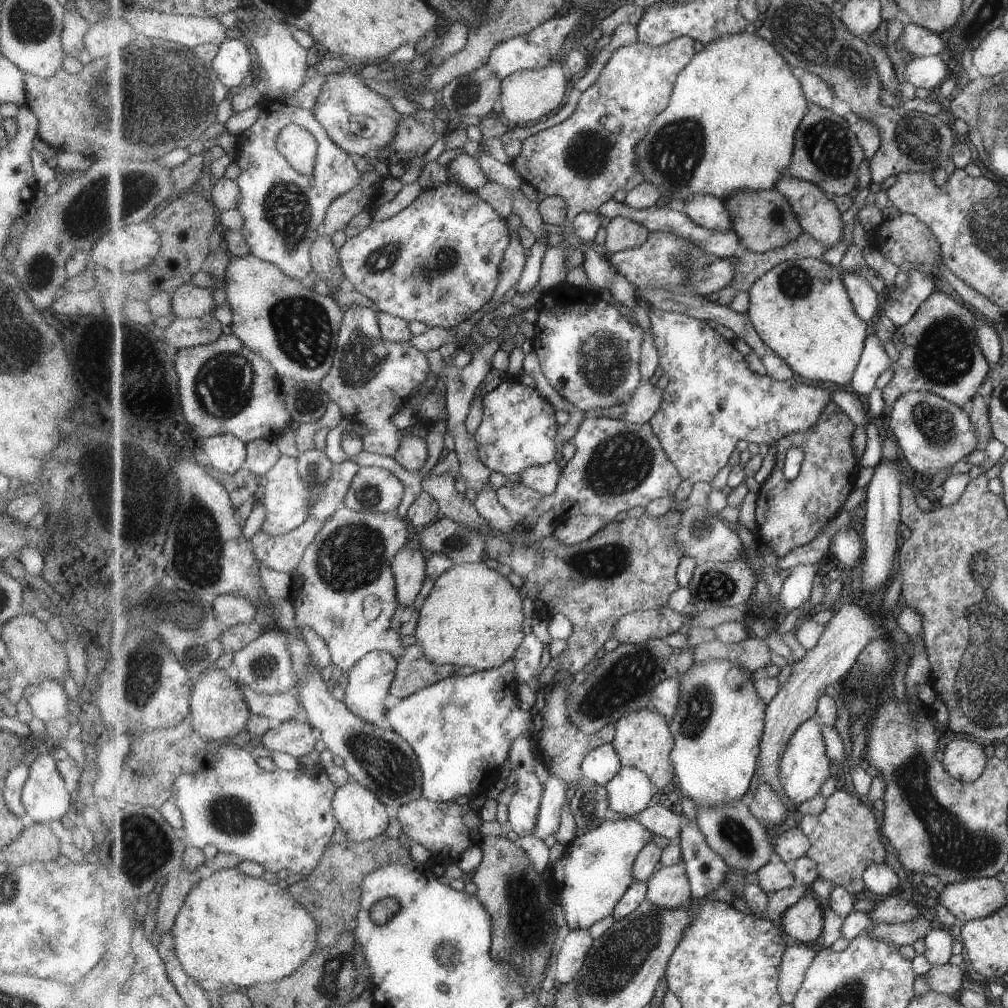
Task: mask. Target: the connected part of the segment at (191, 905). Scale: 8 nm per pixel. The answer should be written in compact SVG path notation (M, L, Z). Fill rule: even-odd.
M237 867L219 869L196 884L175 919L172 933L179 960L189 976L198 981L215 980L224 986L235 984L239 990L295 974L311 958L318 943L317 921L287 889L277 887L263 876L244 874Z

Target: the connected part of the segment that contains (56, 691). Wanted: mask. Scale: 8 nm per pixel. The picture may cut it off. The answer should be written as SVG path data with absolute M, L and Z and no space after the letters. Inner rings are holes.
M60 680L41 681L26 701L32 716L43 722L68 715L67 695Z

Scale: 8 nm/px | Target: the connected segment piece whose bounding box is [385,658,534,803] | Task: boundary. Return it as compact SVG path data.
M510 658L505 664L497 668L490 668L482 671L461 672L453 676L444 678L441 682L428 686L423 690L417 691L410 697L404 698L395 707L388 710L386 720L393 727L392 730L397 731L411 746L414 748L415 754L418 756L420 767L422 768L423 784L422 791L426 799L437 801L438 803L451 803L451 800L457 800L459 796L466 796L468 799L477 798L477 796L487 796L488 790L495 786L495 783L501 779L501 766L509 761L512 742L521 735L533 734L534 732L534 711L525 711L519 702L517 702L517 690L519 686L517 678L517 661Z

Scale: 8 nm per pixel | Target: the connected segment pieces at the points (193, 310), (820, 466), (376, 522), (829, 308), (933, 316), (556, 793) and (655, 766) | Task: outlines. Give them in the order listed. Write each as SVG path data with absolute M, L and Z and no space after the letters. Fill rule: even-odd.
M187 283L172 295L172 310L175 318L203 318L213 314L216 307L214 290Z
M831 401L819 420L808 429L792 432L778 440L776 465L771 476L760 485L756 519L759 540L767 546L777 560L785 558L795 548L813 542L823 528L844 508L859 476L860 464L853 450L855 423ZM791 446L799 447L804 458L798 476L787 480L783 476L785 454Z
M345 506L334 516L329 518L316 540L307 547L295 572L296 584L286 599L294 607L296 626L309 626L322 636L328 642L333 665L339 667L343 675L349 676L353 667L370 652L385 651L399 660L406 651L401 642L402 634L393 630L392 624L392 618L401 605L392 560L405 545L412 543L414 529L407 519L394 512L359 512Z
M814 258L791 259L764 274L750 292L749 316L759 336L794 372L811 382L831 382L839 386L852 384L864 354L863 344L871 334L872 324L864 321L853 306L841 270L826 261Z
M944 289L934 291L922 302L921 308L912 316L906 325L895 328L892 342L898 349L899 356L895 363L895 370L892 379L882 388L884 402L894 405L904 394L911 391L925 391L933 393L963 408L973 400L977 394L979 386L985 382L989 374L989 361L984 355L978 340L978 322L979 313L971 306L967 306L956 295L947 293Z
M551 774L546 784L545 795L540 806L538 823L533 835L535 838L545 840L555 835L562 823L562 810L567 800L565 791L569 789L564 781Z
M641 709L622 716L616 722L616 738L612 745L620 756L623 767L635 767L641 769L656 785L656 788L665 788L676 775L676 768L673 766L671 754L676 740L674 739L670 722L665 720L666 716L655 709Z

